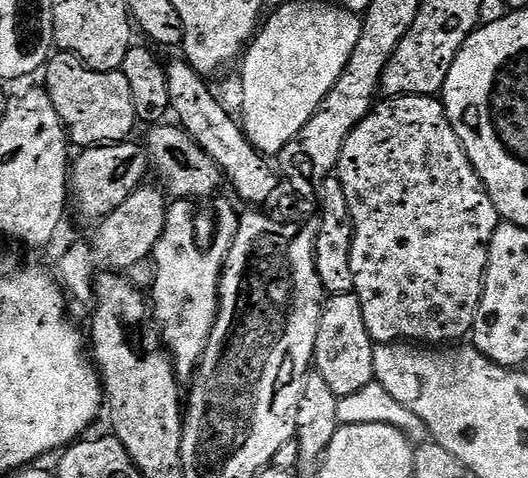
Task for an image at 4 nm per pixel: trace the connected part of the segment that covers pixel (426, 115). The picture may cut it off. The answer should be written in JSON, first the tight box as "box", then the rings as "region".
{"box":[335,96,499,347],"region":[[[436,96],[432,97],[385,97],[374,104],[373,110],[347,135],[347,143],[343,143],[343,151],[337,160],[335,175],[341,181],[343,191],[347,195],[347,203],[351,207],[353,220],[353,242],[351,243],[351,275],[353,276],[353,292],[363,307],[363,323],[367,323],[367,331],[374,343],[391,345],[394,343],[424,343],[429,347],[445,347],[450,343],[461,343],[470,336],[475,323],[475,315],[479,311],[479,303],[485,286],[485,268],[491,235],[495,235],[499,224],[497,208],[491,203],[491,195],[479,179],[463,143],[459,143],[459,135],[451,127],[447,119],[444,104]]]}

